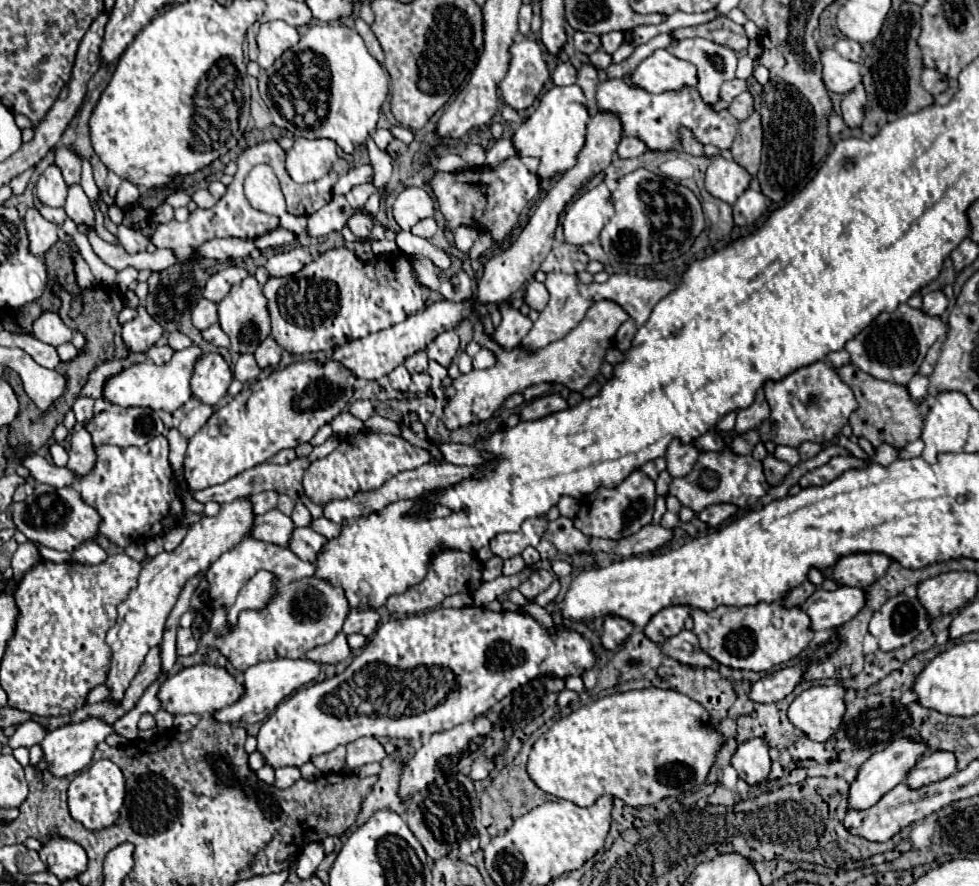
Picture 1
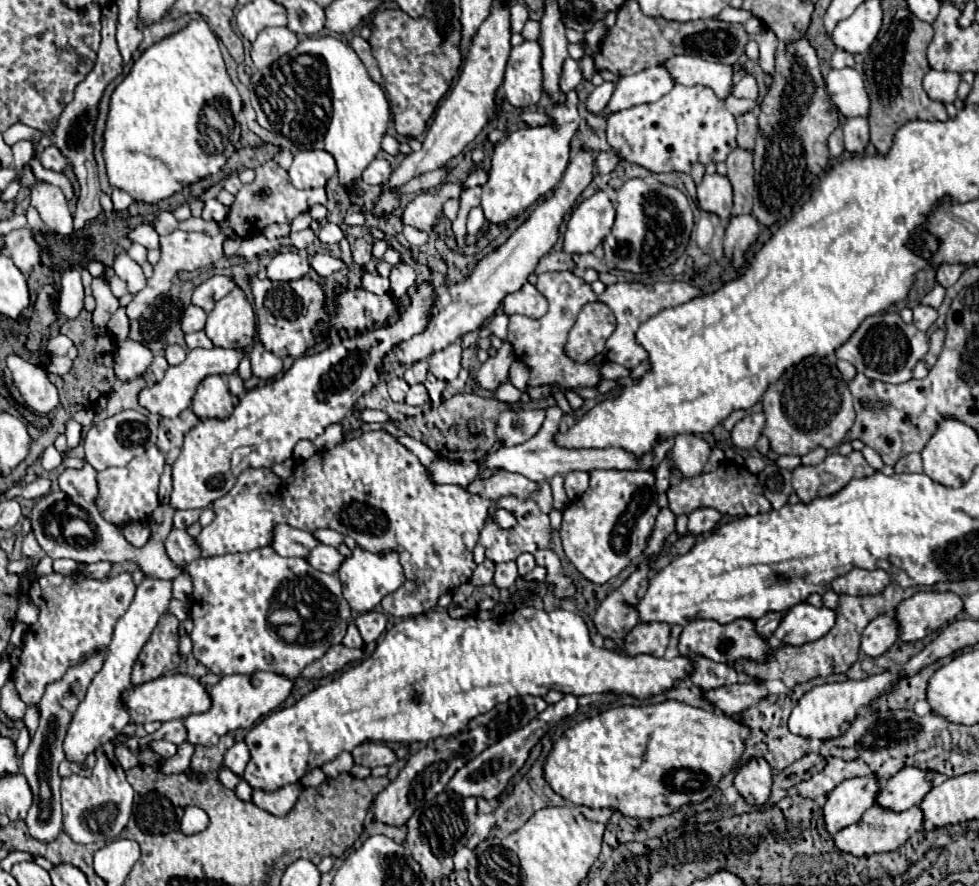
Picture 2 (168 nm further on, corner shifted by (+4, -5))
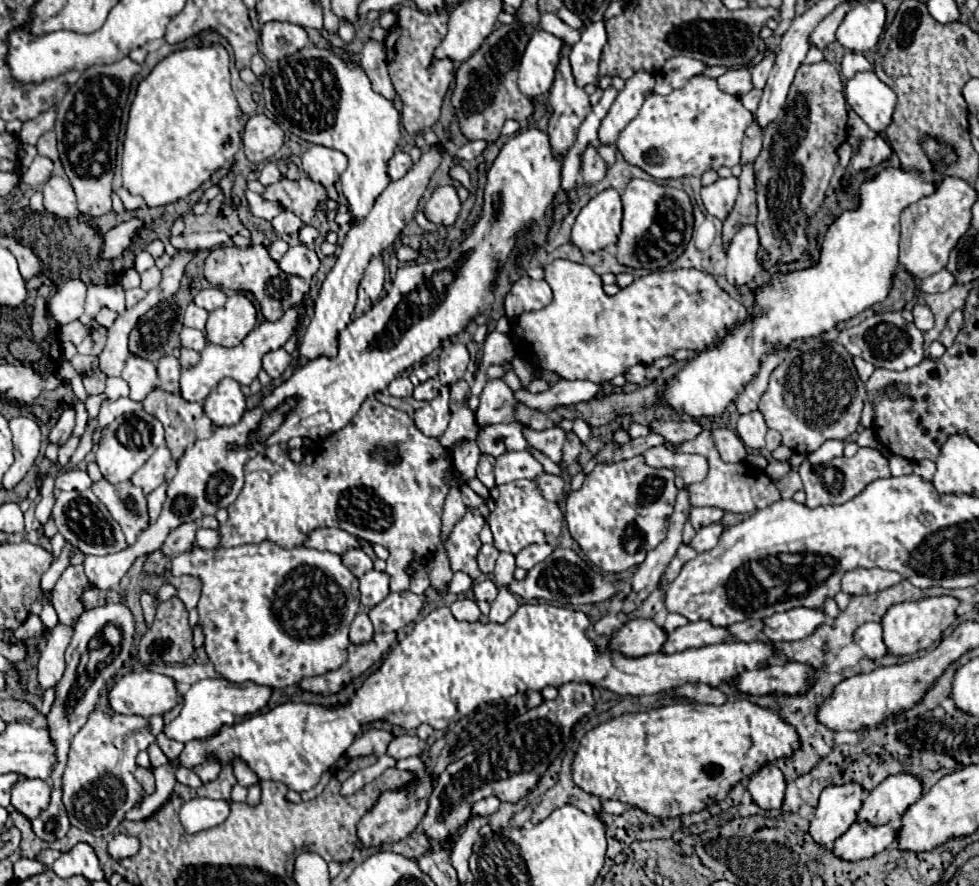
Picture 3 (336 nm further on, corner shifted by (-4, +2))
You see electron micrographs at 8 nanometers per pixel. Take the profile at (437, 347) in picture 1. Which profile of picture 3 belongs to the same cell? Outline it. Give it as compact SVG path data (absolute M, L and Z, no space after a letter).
M451 342L439 354L439 380L443 384L457 382L469 364L469 350L461 342Z

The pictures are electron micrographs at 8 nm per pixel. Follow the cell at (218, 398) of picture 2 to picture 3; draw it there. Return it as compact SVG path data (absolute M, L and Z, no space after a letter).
M223 378L203 402L203 410L213 420L215 426L237 424L245 408L247 408L245 396L239 388L239 382L235 382L233 378Z

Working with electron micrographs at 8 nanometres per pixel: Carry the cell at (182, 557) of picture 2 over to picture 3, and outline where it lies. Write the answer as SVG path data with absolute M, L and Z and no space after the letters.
M199 528L197 536L195 536L195 542L197 542L199 548L217 548L219 546L219 534L217 534L217 530Z

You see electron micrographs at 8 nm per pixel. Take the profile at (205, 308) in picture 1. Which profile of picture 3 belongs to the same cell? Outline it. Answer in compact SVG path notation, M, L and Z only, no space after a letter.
M189 304L189 308L187 308L187 312L185 312L185 320L183 320L183 324L185 326L191 326L191 328L197 328L197 330L205 330L205 324L207 324L207 310L203 310L203 308L199 308L197 304Z

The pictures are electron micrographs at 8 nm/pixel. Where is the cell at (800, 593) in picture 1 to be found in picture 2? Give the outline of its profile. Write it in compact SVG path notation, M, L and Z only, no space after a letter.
M767 613L765 617L761 617L761 619L755 621L755 631L759 631L759 635L763 635L763 639L769 641L773 637L773 633L775 633L781 617L783 617L783 613Z

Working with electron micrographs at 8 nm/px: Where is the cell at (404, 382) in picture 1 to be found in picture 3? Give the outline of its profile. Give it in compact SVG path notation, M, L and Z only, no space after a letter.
M397 376L391 384L389 384L389 392L397 398L407 398L413 394L413 384L407 376Z

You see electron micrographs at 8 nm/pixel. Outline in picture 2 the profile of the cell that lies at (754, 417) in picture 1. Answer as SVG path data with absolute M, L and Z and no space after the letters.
M763 413L747 415L731 431L733 445L739 447L739 449L745 449L745 451L753 449L757 439L759 439L759 435L761 435L761 431L763 431L763 427L765 427L765 415Z

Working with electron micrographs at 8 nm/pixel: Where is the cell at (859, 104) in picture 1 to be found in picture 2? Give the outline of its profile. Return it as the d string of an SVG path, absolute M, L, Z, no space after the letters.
M853 117L843 123L845 133L845 151L863 153L869 145L869 125L865 117Z

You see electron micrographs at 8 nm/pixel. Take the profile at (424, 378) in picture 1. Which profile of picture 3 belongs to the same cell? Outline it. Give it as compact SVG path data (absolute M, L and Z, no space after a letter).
M437 377L428 379L414 388L413 397L419 401L430 402L437 397L441 386L442 384Z

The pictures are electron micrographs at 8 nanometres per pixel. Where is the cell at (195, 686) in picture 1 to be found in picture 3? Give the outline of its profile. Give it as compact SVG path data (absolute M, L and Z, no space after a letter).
M151 670L121 676L109 694L113 712L137 714L143 718L165 714L173 710L181 700L183 696L177 690L177 682Z

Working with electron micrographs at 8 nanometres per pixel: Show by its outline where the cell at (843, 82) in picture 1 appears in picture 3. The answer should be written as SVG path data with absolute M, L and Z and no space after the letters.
M873 70L857 72L845 82L845 98L861 120L875 132L883 132L891 122L895 92L885 86Z

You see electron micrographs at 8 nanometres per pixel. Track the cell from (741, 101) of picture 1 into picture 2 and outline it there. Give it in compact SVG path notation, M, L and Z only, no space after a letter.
M745 113L745 115L737 117L737 125L739 125L739 133L737 133L737 145L739 145L741 149L753 151L753 147L755 147L755 135L759 133L755 113Z

